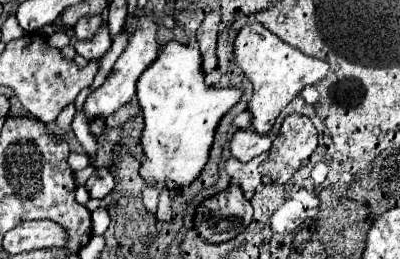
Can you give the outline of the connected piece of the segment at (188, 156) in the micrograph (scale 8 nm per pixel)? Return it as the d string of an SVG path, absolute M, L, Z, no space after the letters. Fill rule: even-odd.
M167 42L159 58L137 80L137 100L145 120L139 138L145 156L141 162L141 178L147 186L159 190L157 222L171 222L175 218L171 206L175 190L189 186L201 176L221 118L243 96L239 88L207 86L201 62L203 58L197 46ZM167 182L173 182L173 188Z

